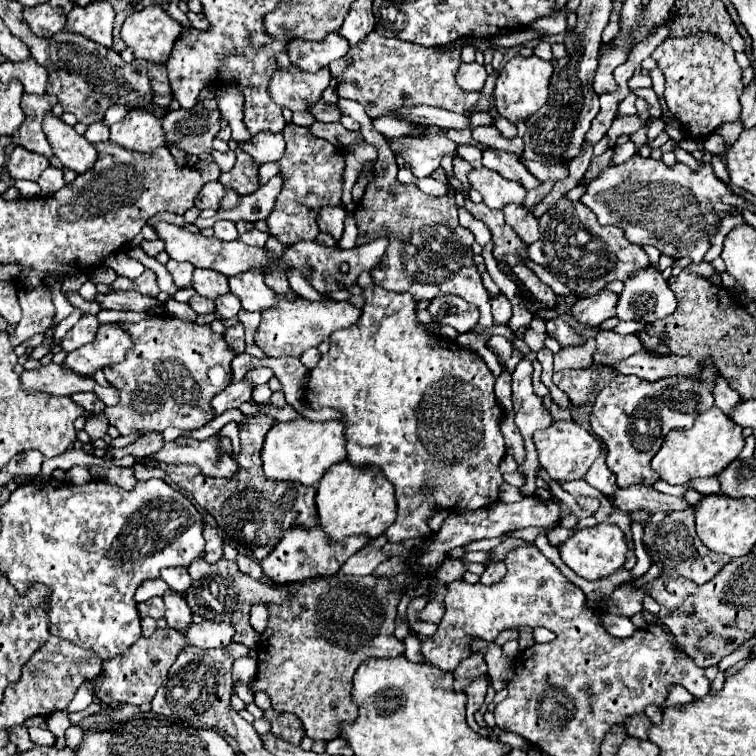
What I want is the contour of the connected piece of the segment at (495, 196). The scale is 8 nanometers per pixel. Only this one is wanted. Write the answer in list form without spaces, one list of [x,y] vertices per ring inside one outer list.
[[[487,168],[473,170],[469,174],[469,180],[471,180],[471,188],[475,188],[483,196],[483,202],[489,208],[503,210],[507,204],[523,206],[523,202],[525,202],[527,190],[521,184],[517,184],[513,180],[505,180],[503,176],[495,174]]]

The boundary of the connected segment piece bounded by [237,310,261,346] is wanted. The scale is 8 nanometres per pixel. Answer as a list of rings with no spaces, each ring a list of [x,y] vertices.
[[[241,310],[237,316],[239,316],[241,324],[245,326],[245,342],[247,342],[249,346],[253,346],[253,344],[255,344],[255,332],[257,332],[259,322],[261,322],[261,314],[259,314],[259,312]]]

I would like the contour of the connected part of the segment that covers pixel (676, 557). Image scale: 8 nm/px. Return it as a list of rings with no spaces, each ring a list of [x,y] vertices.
[[[691,510],[685,512],[671,512],[657,524],[647,524],[643,534],[643,544],[649,548],[651,562],[663,564],[663,574],[677,572],[679,576],[695,582],[697,586],[709,582],[731,558],[711,552],[709,548],[703,548],[703,542],[699,540],[695,532],[695,518]]]

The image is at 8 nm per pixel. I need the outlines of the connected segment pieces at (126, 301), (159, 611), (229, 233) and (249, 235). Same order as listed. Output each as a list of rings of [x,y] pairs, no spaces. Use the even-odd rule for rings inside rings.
[[[109,292],[109,294],[97,294],[97,302],[101,304],[101,308],[107,310],[133,310],[133,312],[147,312],[151,308],[165,308],[163,302],[159,302],[157,298],[149,298],[143,296],[139,292]]]
[[[161,596],[151,598],[151,600],[145,600],[145,602],[141,602],[137,608],[139,608],[139,616],[141,616],[141,618],[145,618],[145,616],[163,618],[163,598],[161,598]]]
[[[221,220],[213,226],[215,230],[215,238],[219,240],[237,240],[237,230],[235,230],[235,224],[233,222],[227,222],[227,220]]]
[[[253,228],[253,230],[245,232],[243,236],[239,236],[239,240],[243,240],[249,246],[265,246],[265,242],[269,240],[269,236],[271,236],[269,232],[261,232],[261,230]]]

